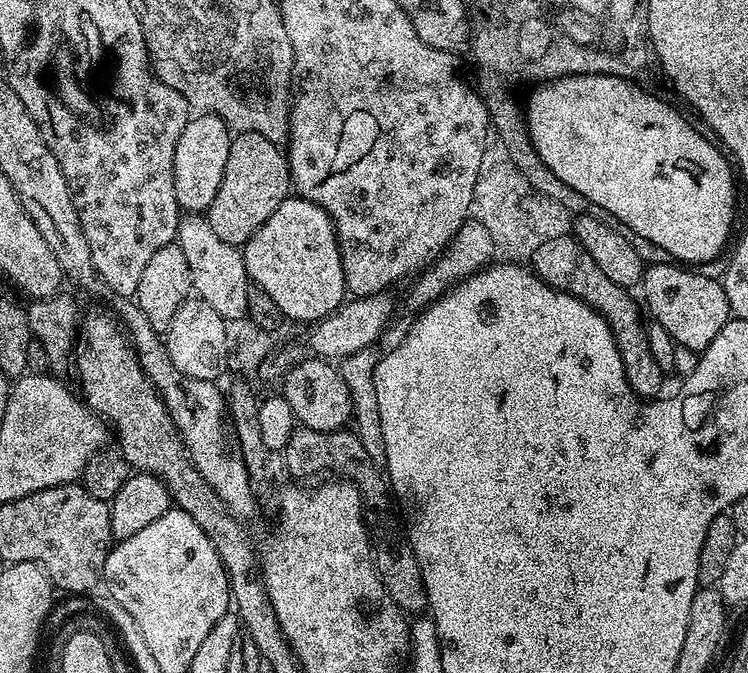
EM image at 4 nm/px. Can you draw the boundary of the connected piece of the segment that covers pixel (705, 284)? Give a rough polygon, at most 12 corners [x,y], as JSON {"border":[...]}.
{"border":[[676,262],[642,281],[651,319],[701,354],[732,316],[719,279]]}

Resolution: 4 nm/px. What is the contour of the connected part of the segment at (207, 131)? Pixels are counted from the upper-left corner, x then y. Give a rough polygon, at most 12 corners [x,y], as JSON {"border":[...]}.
{"border":[[196,114],[174,153],[174,194],[204,214],[222,186],[233,133]]}

